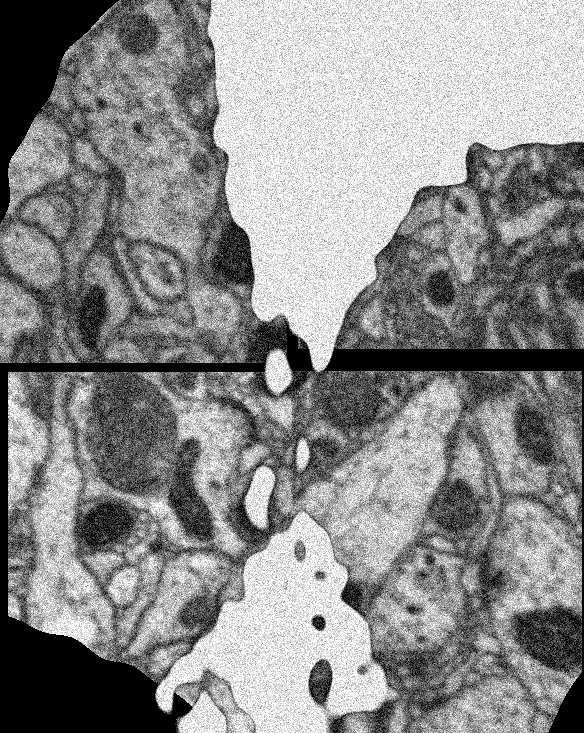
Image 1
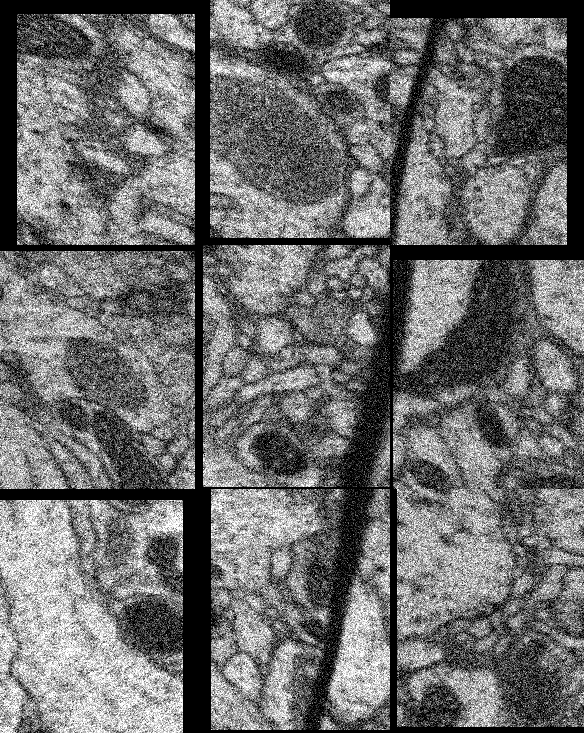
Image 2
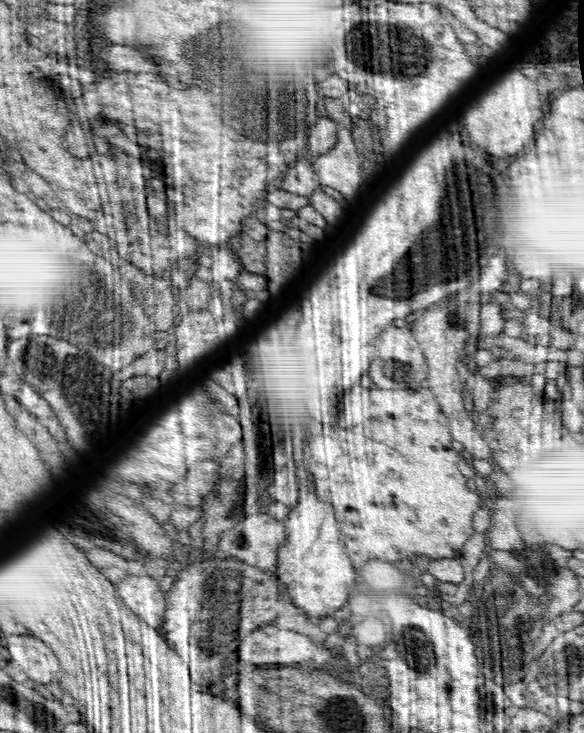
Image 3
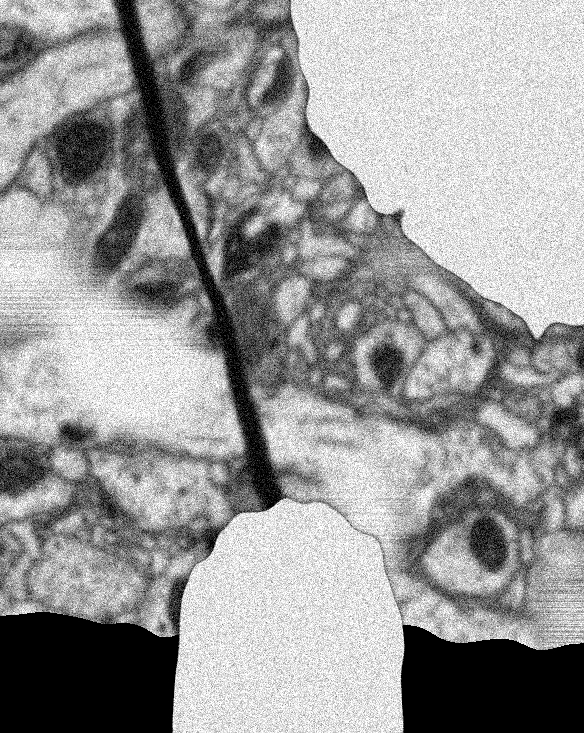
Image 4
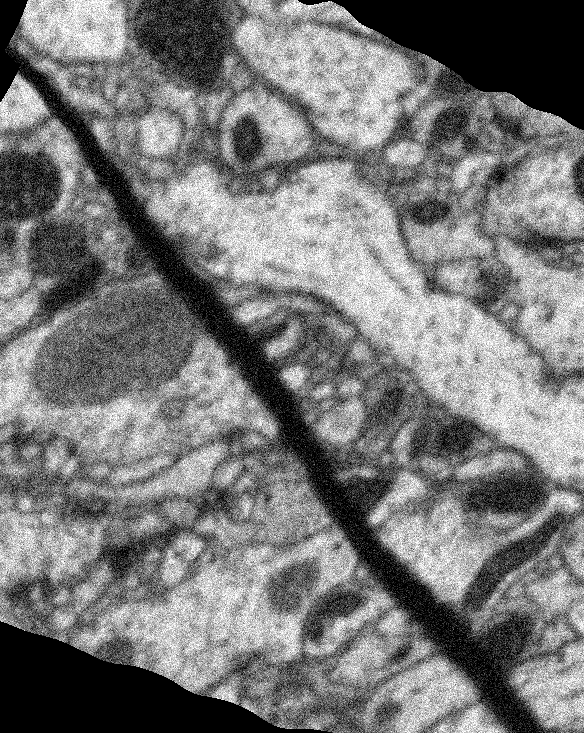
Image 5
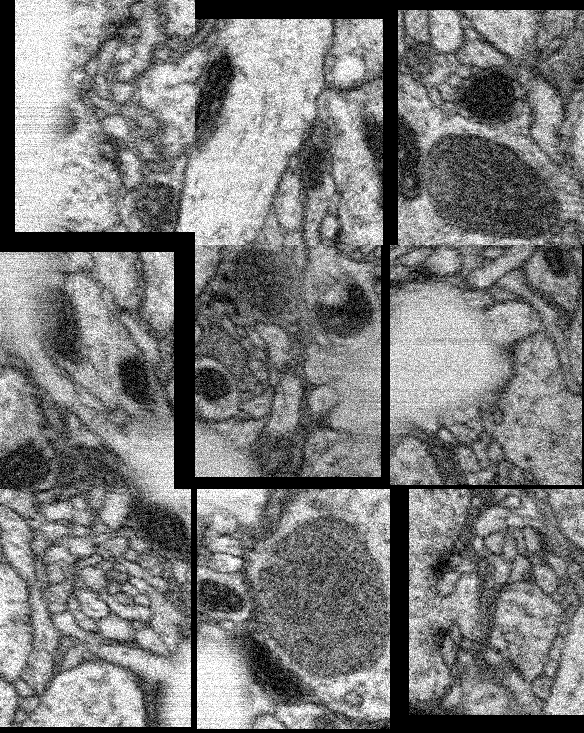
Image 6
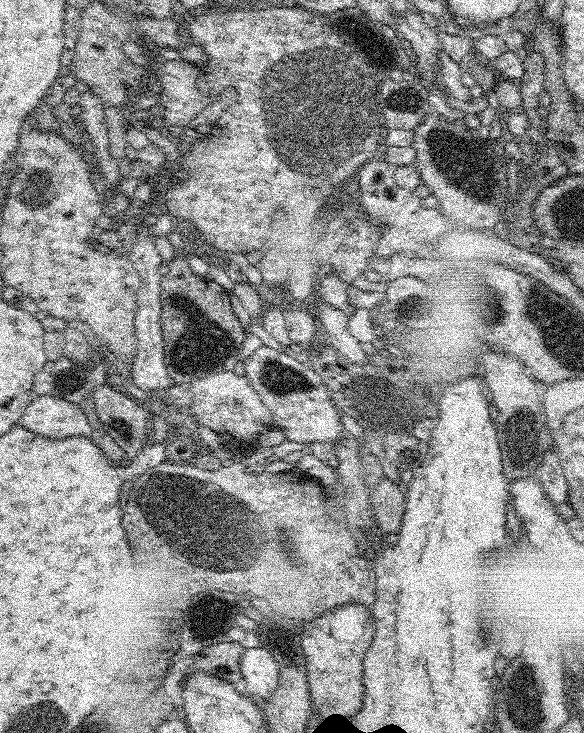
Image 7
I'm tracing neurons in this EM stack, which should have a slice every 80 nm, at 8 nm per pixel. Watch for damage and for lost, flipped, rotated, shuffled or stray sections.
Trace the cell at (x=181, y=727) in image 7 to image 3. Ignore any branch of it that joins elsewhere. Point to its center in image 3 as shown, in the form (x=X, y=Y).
(x=39, y=663)

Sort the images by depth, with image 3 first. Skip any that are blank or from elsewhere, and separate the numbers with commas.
3, 2, 5, 4, 1, 6, 7

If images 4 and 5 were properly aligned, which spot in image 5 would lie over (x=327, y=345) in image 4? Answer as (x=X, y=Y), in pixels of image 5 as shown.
(x=334, y=357)

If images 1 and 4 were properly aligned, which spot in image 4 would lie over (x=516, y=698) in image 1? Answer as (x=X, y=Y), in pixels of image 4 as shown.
(x=130, y=596)

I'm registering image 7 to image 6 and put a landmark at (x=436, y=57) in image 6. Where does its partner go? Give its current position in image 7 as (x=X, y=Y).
(x=261, y=637)

